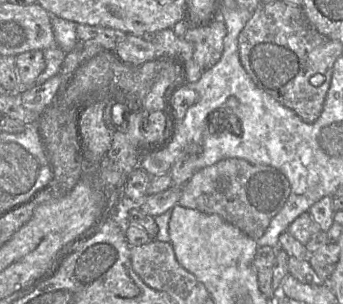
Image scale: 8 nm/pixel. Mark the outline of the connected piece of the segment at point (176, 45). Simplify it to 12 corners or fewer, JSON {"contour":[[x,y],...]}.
{"contour":[[179,26],[143,37],[127,34],[114,51],[143,65],[164,54],[186,62],[190,83],[204,72]]}

